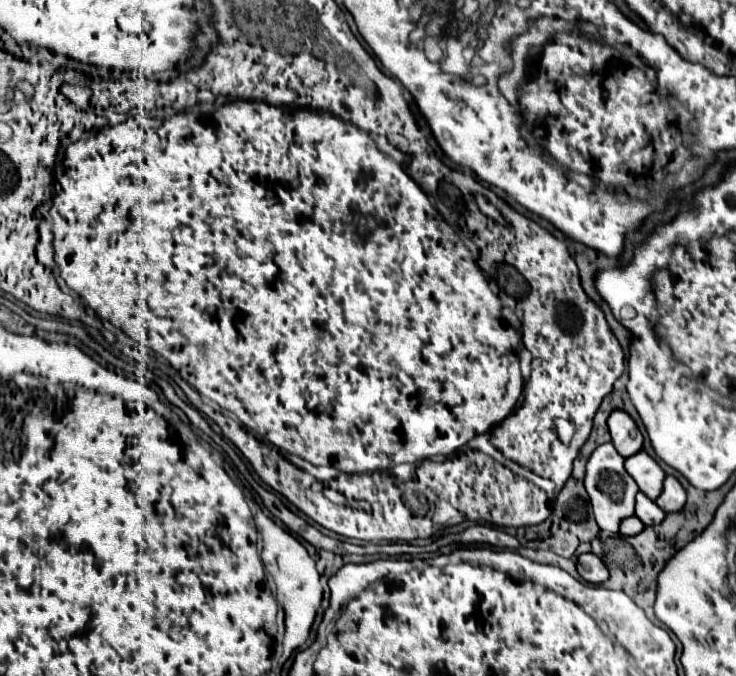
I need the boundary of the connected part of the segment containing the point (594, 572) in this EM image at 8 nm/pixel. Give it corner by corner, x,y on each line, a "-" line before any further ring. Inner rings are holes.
584,553
578,557
578,573
588,581
588,583
604,583
608,579
608,569
602,563
600,557
594,553

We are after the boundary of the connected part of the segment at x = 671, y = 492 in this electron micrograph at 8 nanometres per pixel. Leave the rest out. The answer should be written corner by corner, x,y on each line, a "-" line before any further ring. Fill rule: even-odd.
666,477
664,489
662,489
660,497
656,499
656,505
662,511
672,513
672,511
682,511
684,503
686,503
686,491
680,485
680,481
676,477

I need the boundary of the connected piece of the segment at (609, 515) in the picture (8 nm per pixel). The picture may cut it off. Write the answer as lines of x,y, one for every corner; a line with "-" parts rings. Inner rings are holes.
604,443
604,445
596,447
596,451
590,455
590,459
586,463
584,487
590,495
590,503
592,503
592,511
594,511
594,519
598,523
598,527
604,533
616,535
620,521
634,515
634,497
638,493
638,485
626,473
624,457
618,455
618,451
612,447
612,443

